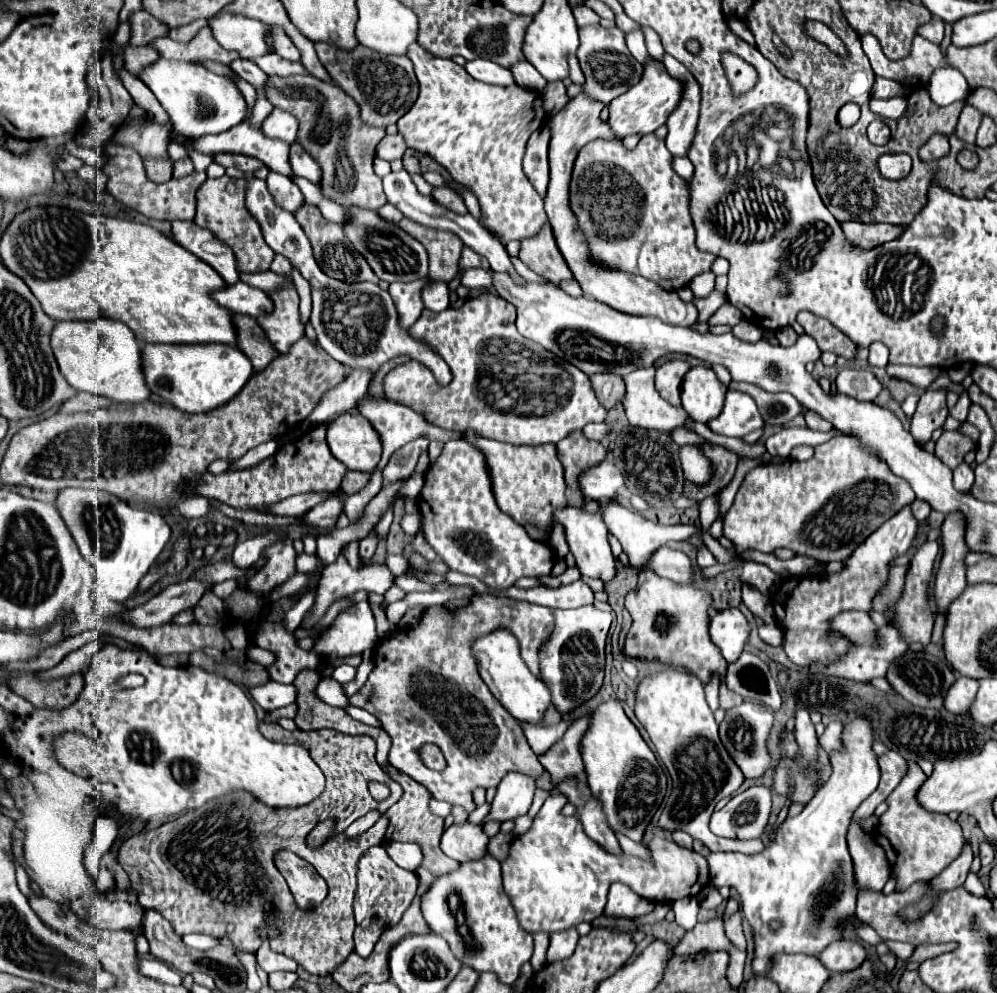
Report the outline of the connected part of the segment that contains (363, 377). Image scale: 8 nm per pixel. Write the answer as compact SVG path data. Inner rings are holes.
M349 371L345 381L341 385L335 385L329 389L313 409L313 415L309 415L311 423L325 423L331 415L339 411L349 411L359 397L367 393L369 385L369 373L367 371Z

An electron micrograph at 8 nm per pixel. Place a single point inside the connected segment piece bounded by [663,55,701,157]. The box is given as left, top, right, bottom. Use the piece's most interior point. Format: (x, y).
(681, 123)

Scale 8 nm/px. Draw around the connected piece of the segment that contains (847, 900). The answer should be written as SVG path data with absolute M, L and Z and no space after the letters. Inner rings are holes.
M865 717L853 719L845 725L843 731L845 751L835 753L833 775L831 779L815 793L815 797L807 803L807 807L797 817L787 817L785 823L777 831L777 839L767 845L767 849L759 855L743 855L743 853L711 853L707 857L711 881L717 887L733 887L741 897L741 909L747 917L749 925L755 929L755 959L753 971L765 975L771 967L771 957L775 953L807 953L819 955L831 941L843 939L841 921L853 917L855 913L855 897L857 885L853 879L853 861L845 843L845 833L851 823L855 809L867 799L879 783L879 767L877 755L873 753L873 729ZM779 921L781 927L771 931L769 923Z

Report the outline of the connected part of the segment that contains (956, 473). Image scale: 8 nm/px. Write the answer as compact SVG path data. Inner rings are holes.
M965 461L953 469L953 485L955 485L957 491L969 491L973 481L975 481L973 469Z

